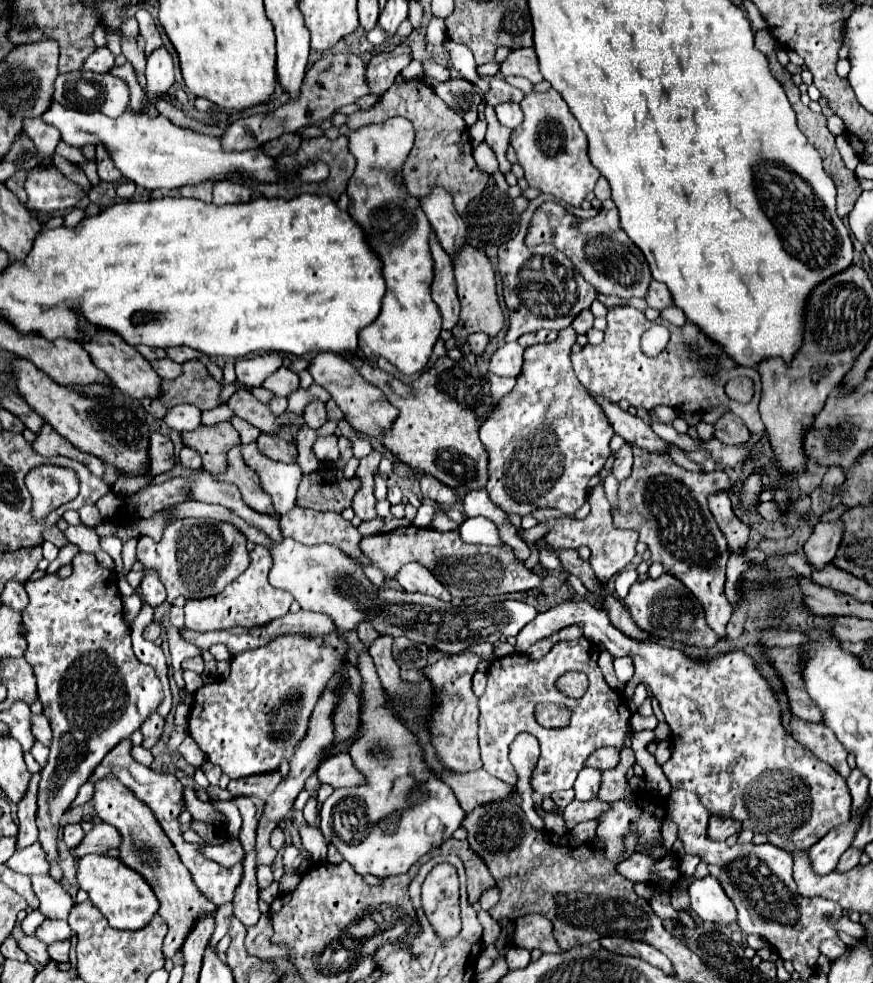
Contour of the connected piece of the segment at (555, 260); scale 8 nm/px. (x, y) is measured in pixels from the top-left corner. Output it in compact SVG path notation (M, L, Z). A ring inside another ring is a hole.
M544 193L532 199L526 211L520 215L520 231L518 235L500 245L498 251L498 271L502 275L504 285L504 301L508 307L510 329L506 341L516 341L524 333L532 333L538 329L566 329L576 319L582 309L588 309L596 299L596 291L592 285L584 281L574 263L556 247L526 247L524 233L530 223L534 209L544 201Z

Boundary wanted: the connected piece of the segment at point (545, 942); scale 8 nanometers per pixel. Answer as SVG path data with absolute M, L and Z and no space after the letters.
M524 915L516 921L514 945L526 949L542 949L544 953L560 953L552 939L552 923L542 915Z

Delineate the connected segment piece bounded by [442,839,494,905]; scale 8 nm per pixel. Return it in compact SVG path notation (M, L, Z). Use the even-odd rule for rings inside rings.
M446 839L442 843L442 851L446 851L446 853L458 853L458 857L464 863L466 877L468 877L468 901L472 905L478 903L482 891L486 887L494 885L494 879L492 879L488 867L484 867L484 861L468 847L468 841L458 841L458 847L456 847L454 839Z

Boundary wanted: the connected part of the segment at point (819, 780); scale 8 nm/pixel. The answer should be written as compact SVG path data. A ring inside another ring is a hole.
M576 599L564 601L540 613L532 623L528 623L516 637L516 651L526 653L530 645L570 625L584 625L584 637L592 643L606 645L612 657L632 657L636 673L626 685L624 695L628 699L632 698L635 685L640 681L646 683L654 699L658 699L666 723L672 731L672 757L662 765L662 771L670 781L672 789L696 791L700 795L700 801L704 803L704 807L710 809L712 815L740 819L744 823L744 829L764 833L772 845L782 847L786 851L810 849L832 827L838 827L838 823L844 823L850 817L852 799L846 779L840 777L832 767L828 767L828 763L816 759L812 751L800 745L784 729L782 709L770 685L754 669L754 663L746 651L734 649L720 653L714 659L700 661L684 655L680 649L664 647L660 643L636 643L634 639L628 639L616 627L612 627L608 613L604 609L598 609L588 601Z

